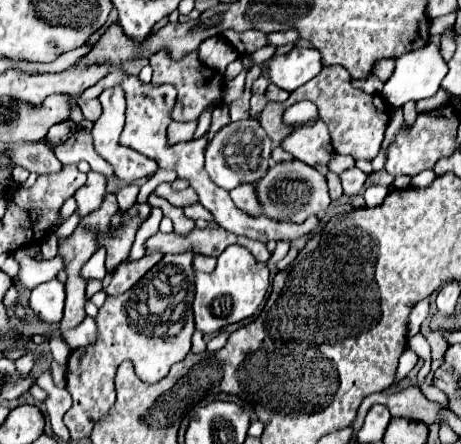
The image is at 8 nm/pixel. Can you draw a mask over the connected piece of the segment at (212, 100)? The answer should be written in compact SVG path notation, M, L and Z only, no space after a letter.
M159 50L159 52L149 56L149 64L153 68L151 84L155 84L155 86L159 86L159 84L173 84L177 88L175 108L171 110L171 118L173 120L179 120L179 122L199 120L199 116L207 108L215 108L215 106L219 106L223 102L223 88L225 88L223 86L223 76L219 72L215 72L213 68L205 66L199 60L197 50L189 52L181 60L173 60L165 50Z

